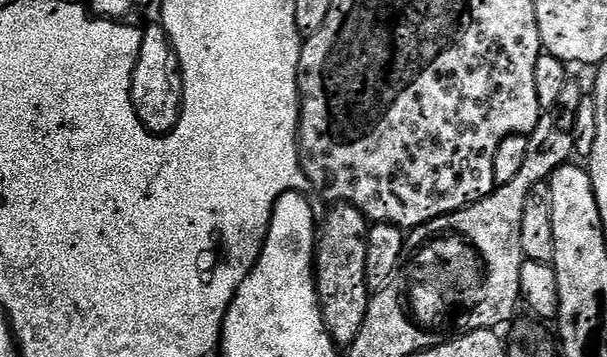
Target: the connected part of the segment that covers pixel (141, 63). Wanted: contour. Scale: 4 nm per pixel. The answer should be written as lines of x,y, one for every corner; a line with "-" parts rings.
152,29
146,43
136,46
136,62
131,68
128,91
130,107
134,110
139,127
152,139
173,138
182,125
181,118
185,116
183,97
188,77
184,75
180,52
176,49
171,32
171,29
168,29
168,33
162,29

